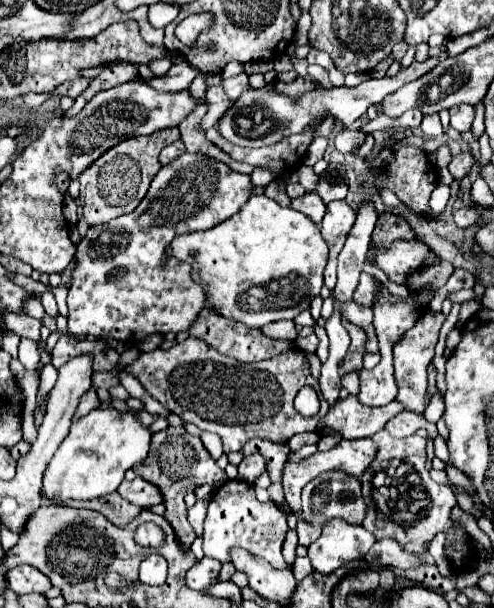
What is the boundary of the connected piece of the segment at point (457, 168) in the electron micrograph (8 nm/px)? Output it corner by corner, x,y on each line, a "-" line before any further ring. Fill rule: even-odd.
471,152
457,154
457,156
453,156
453,160
449,164
449,172
453,174
455,180
461,180
463,176
469,174
469,170
473,168
473,164
475,164
475,156

